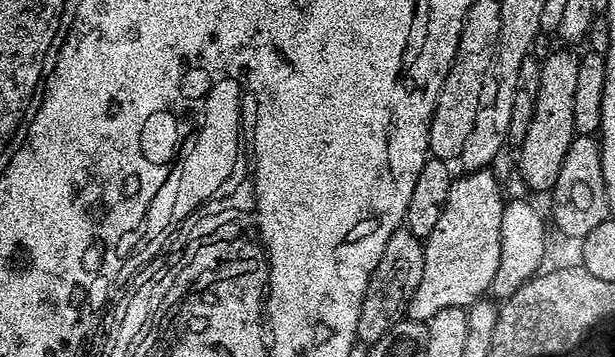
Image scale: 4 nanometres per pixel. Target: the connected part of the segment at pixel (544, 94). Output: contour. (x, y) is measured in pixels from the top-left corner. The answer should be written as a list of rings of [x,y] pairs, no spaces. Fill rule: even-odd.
[[[553,49],[552,53],[540,62],[540,83],[534,104],[534,116],[530,116],[526,140],[522,140],[518,148],[518,177],[529,191],[551,191],[552,185],[558,180],[558,172],[562,172],[562,160],[566,160],[566,152],[577,135],[574,128],[574,87],[578,81],[580,60],[575,53],[572,55],[568,50],[571,49]]]

